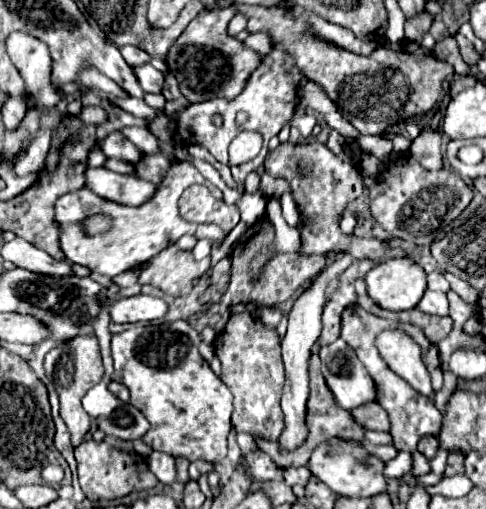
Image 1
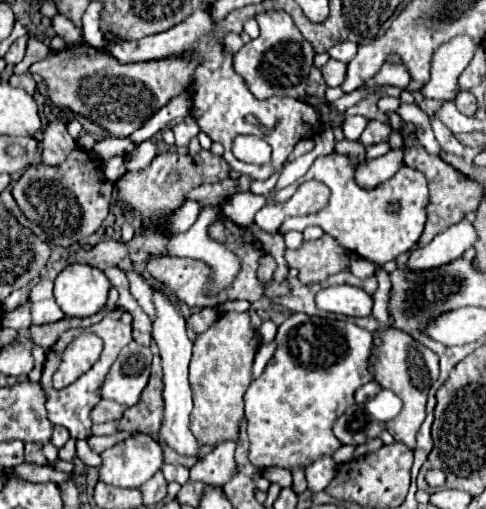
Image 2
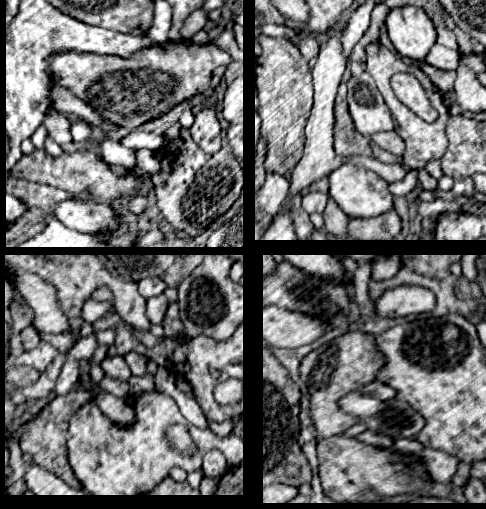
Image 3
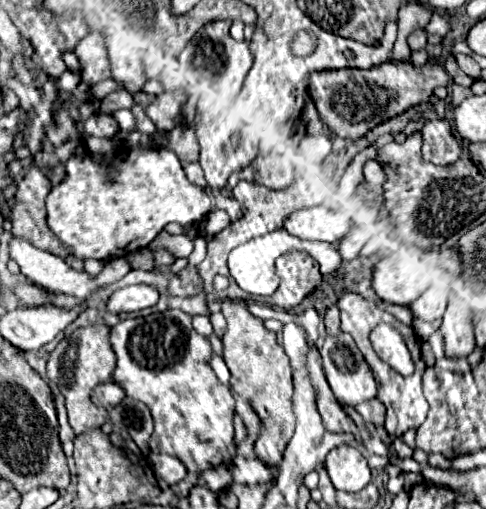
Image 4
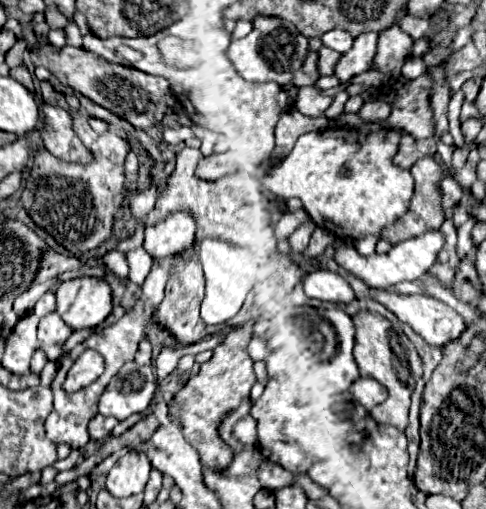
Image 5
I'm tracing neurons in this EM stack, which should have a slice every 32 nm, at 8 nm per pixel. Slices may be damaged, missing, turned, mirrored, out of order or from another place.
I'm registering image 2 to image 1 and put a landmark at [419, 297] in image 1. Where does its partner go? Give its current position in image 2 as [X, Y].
[60, 304]

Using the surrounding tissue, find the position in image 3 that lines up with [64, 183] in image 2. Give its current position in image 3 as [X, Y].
[199, 173]

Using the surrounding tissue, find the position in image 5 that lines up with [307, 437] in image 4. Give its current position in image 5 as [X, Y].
[172, 443]

